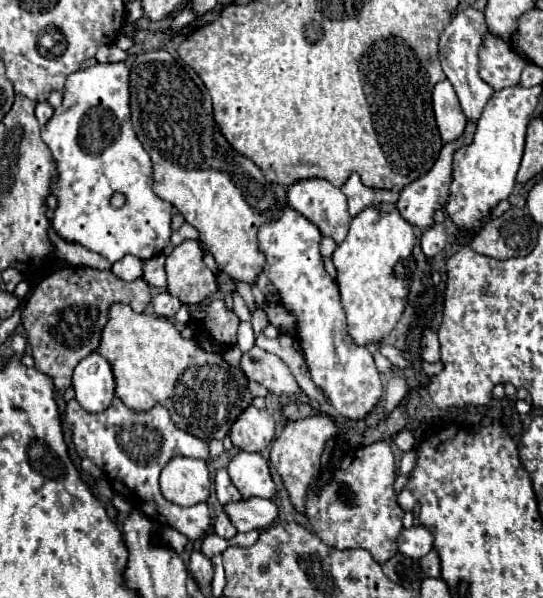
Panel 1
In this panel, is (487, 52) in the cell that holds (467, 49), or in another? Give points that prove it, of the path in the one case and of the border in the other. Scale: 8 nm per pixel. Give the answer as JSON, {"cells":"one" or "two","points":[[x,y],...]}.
{"cells":"two","points":[[489,32],[484,35],[478,47],[479,76],[482,81],[491,85],[495,90]]}

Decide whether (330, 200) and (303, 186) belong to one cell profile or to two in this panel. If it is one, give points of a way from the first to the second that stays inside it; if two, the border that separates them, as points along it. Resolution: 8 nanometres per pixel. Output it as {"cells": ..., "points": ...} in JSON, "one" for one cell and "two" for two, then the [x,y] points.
{"cells":"one","points":[[317,194]]}

